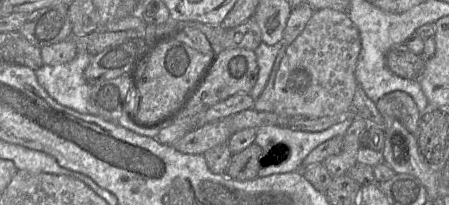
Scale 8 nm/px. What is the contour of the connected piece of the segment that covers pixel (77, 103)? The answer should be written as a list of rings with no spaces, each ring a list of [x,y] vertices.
[[[78,52],[70,62],[43,65],[35,71],[37,80],[59,104],[89,114],[91,85],[84,73],[93,57],[87,52]]]

